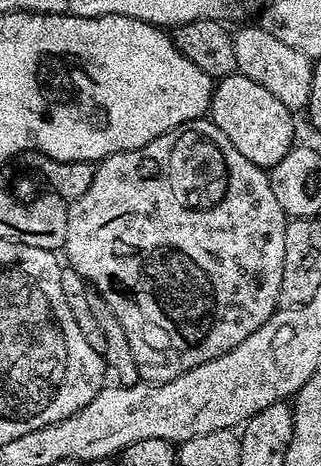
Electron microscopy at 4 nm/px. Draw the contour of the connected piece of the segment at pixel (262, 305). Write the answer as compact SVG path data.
M197 121L182 127L175 127L170 133L162 133L162 137L154 137L150 145L142 145L133 151L123 151L117 155L109 155L99 160L94 181L90 181L90 189L82 193L82 197L71 200L66 221L66 241L63 254L68 254L67 266L73 267L91 290L104 298L106 305L114 309L114 317L122 324L126 338L130 341L130 349L134 349L134 361L138 365L141 380L146 383L162 383L172 381L188 369L211 361L229 353L254 333L272 314L278 310L278 289L282 282L282 257L286 253L286 229L288 219L282 205L278 205L278 197L274 197L274 189L270 189L268 171L254 165L230 145L230 137L222 133L210 121Z

